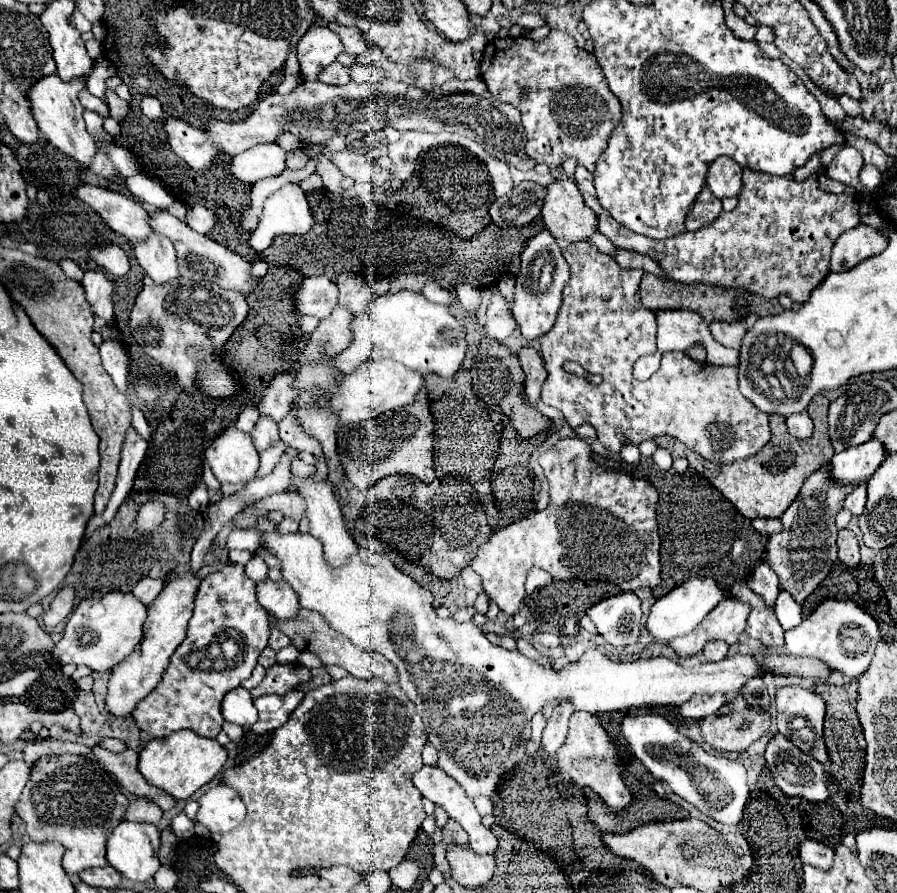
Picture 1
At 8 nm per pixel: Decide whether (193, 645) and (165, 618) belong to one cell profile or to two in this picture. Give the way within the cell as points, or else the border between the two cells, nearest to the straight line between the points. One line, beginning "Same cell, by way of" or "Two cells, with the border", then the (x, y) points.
Two cells, with the border (157, 686), (166, 668), (169, 666), (172, 654), (174, 654), (176, 648), (186, 637), (187, 625), (193, 614), (193, 601), (199, 581)

